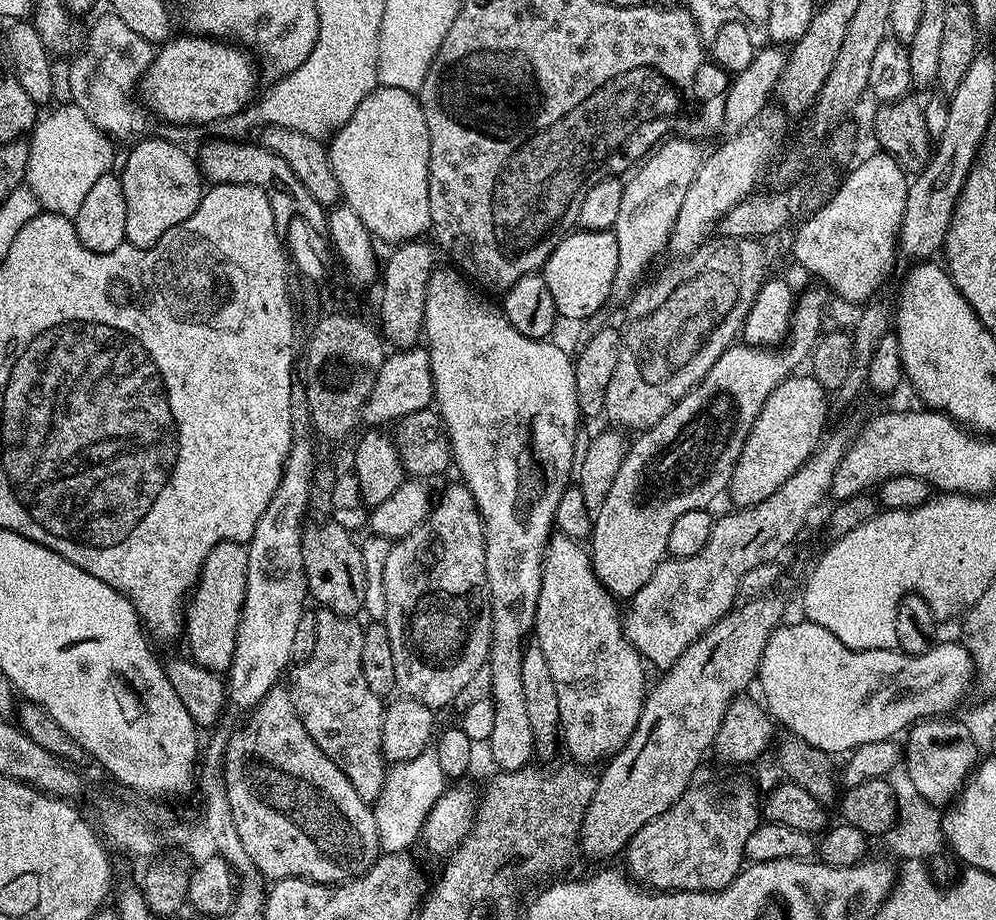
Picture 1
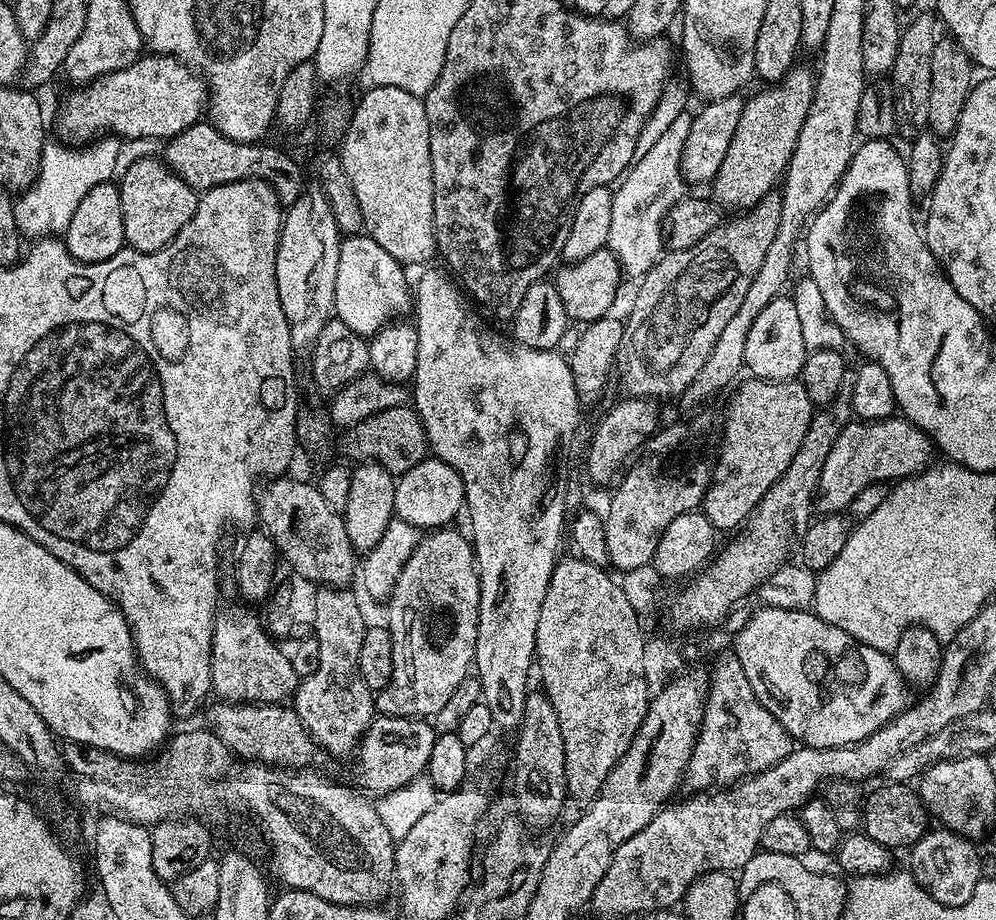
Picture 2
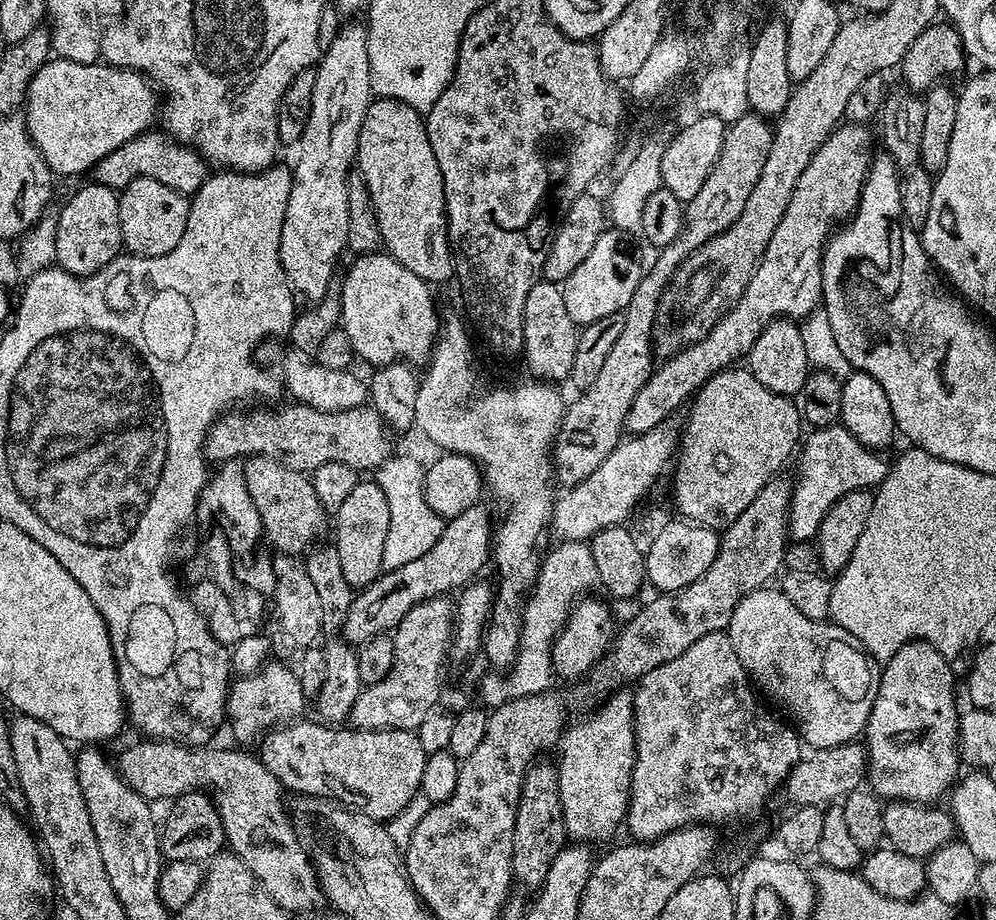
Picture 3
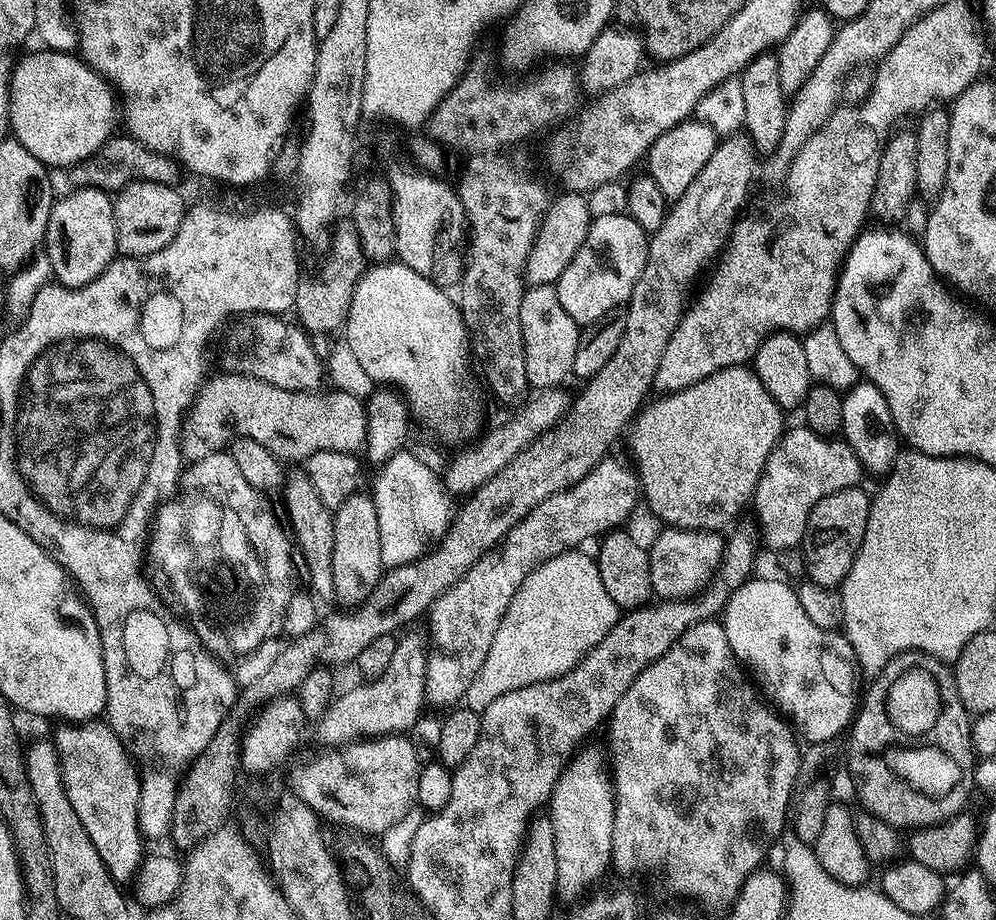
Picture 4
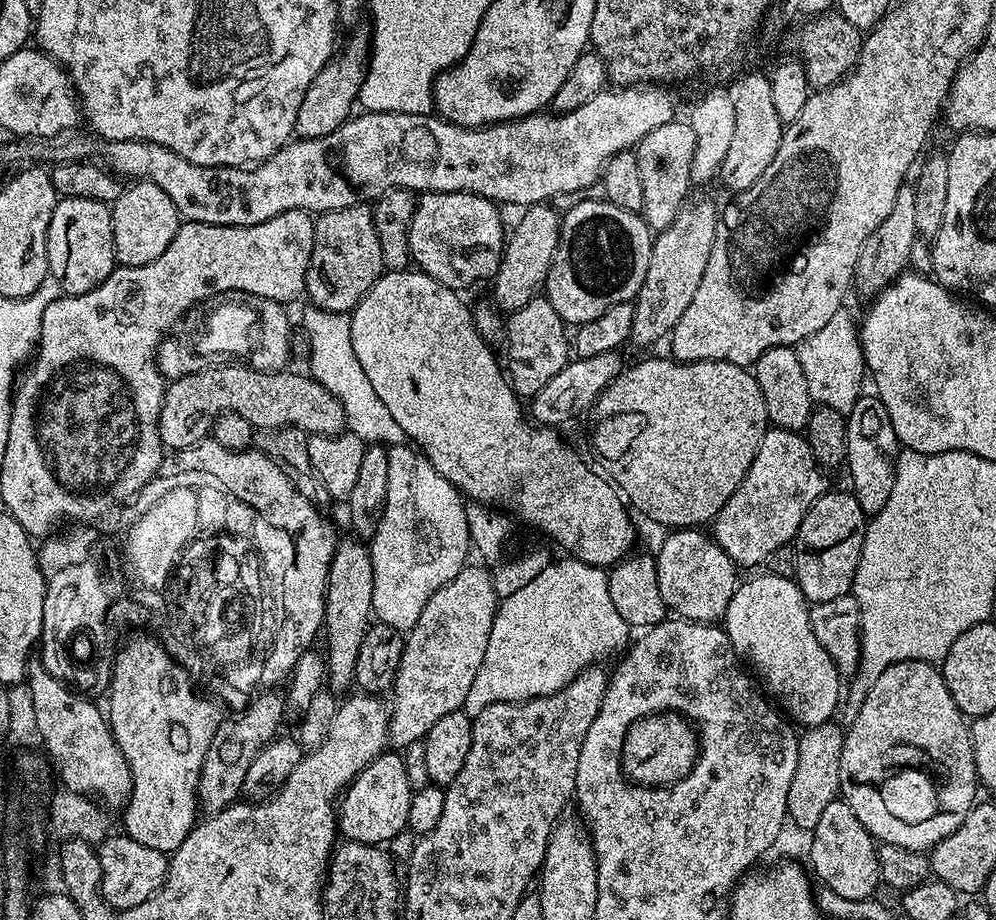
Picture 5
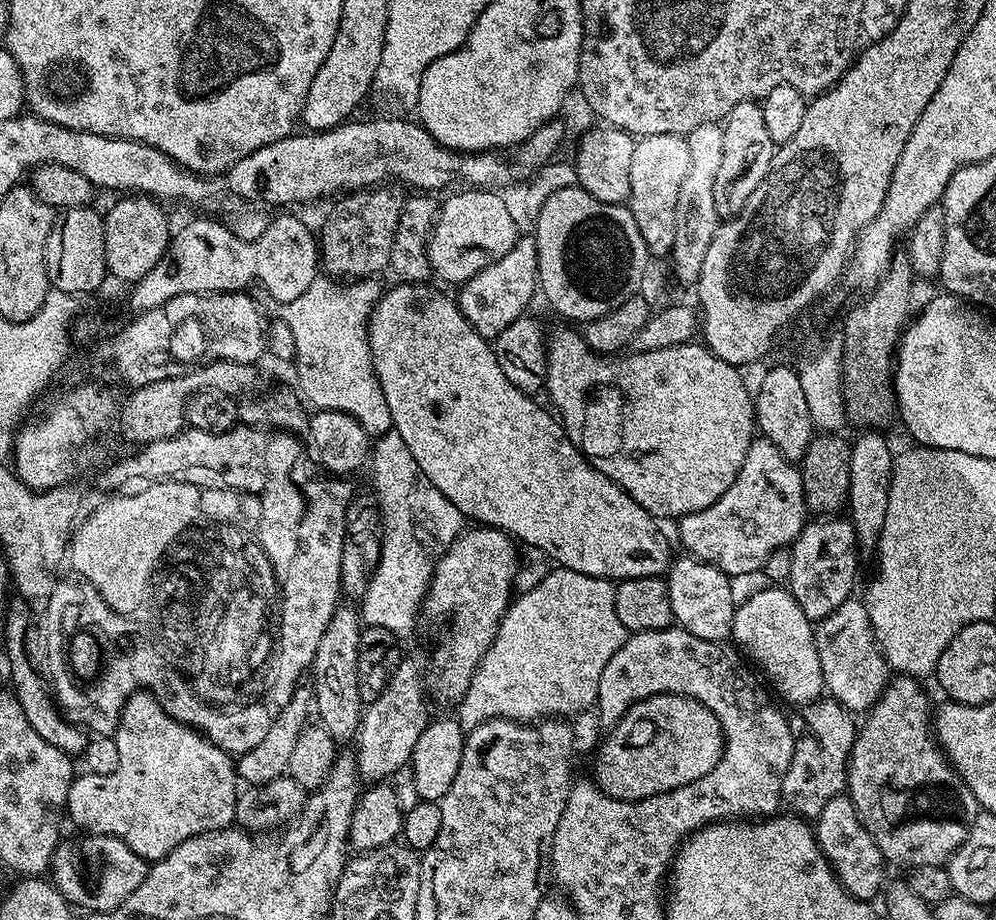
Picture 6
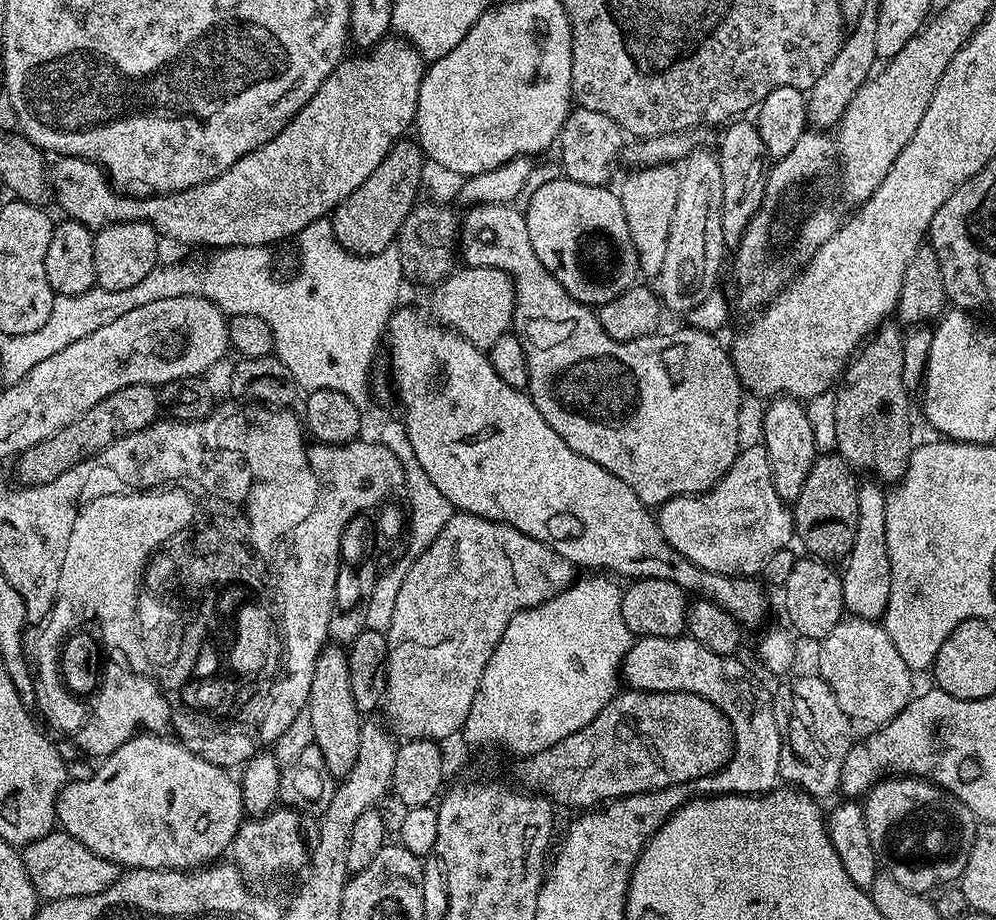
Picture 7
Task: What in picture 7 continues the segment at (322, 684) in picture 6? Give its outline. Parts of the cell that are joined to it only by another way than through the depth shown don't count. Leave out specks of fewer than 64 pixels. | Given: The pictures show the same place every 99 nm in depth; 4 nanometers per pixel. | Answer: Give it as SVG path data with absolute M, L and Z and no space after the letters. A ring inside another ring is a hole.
M326 646L320 651L307 708L311 713L311 725L314 726L313 744L318 746L318 750L322 750L322 758L326 758L330 774L337 778L347 776L350 770L354 770L354 762L358 759L358 734L362 713L358 706L354 706L354 694L350 690L348 654L343 647Z

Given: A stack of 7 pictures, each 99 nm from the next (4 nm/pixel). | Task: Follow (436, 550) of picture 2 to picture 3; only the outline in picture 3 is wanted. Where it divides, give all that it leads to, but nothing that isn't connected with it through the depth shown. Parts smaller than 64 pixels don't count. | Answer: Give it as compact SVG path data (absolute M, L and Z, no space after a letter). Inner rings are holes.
M444 596L423 600L410 609L392 636L394 666L382 682L361 687L352 707L351 727L416 730L430 706L434 706L445 683L444 659L447 661L450 656L453 625L454 604Z

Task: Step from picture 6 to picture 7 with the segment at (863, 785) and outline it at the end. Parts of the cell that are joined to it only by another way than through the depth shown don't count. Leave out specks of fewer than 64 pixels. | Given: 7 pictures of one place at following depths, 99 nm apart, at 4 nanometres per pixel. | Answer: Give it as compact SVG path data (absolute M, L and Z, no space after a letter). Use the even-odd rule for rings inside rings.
M893 776L879 780L862 800L866 814L866 826L870 830L872 843L878 846L878 856L883 867L906 890L921 894L932 894L959 881L964 873L970 846L976 837L978 821L976 815L954 794L939 788L930 780L918 776Z

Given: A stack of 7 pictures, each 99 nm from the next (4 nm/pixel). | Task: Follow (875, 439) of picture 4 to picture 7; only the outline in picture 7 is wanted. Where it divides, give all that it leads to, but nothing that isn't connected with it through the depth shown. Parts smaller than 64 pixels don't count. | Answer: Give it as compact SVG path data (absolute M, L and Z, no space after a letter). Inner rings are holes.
M861 483L858 490L858 526L840 581L845 609L861 620L876 622L890 602L890 554L886 550L886 492L879 483L871 483Z

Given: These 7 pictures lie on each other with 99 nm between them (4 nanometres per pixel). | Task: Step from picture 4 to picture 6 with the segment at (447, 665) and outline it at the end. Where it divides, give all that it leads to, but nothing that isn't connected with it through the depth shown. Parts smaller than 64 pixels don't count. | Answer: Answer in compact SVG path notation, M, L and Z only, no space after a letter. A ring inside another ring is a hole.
M408 658L401 659L400 665L392 671L386 690L382 690L375 702L363 709L360 731L354 737L356 775L361 781L387 781L396 770L410 764L418 737L430 722L423 684L419 662Z

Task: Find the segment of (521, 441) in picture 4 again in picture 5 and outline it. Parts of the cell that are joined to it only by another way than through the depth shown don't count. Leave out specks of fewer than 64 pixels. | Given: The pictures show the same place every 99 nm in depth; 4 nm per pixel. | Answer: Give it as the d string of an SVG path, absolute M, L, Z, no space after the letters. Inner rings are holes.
M617 350L607 352L606 354L594 354L594 358L572 358L566 366L562 366L562 370L558 370L558 374L554 374L554 378L550 378L550 382L546 382L546 386L542 386L542 390L538 390L536 396L531 397L532 412L530 408L530 416L535 423L541 426L561 426L567 420L572 420L575 416L580 416L584 411L591 409L596 403L597 397L600 396L601 390L614 379L619 372L624 371L626 367L625 353Z

